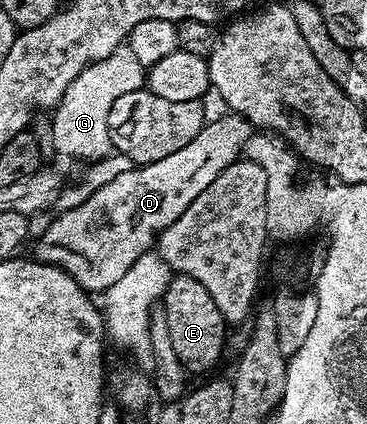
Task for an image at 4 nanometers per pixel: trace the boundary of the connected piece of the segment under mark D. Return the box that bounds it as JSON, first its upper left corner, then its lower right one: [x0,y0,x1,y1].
[36,113,254,293]

